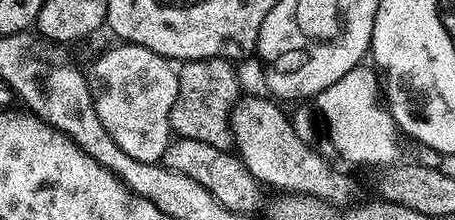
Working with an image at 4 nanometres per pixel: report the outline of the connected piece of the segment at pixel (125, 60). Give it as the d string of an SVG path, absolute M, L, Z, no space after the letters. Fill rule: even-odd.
M127 42L117 46L121 47L103 52L87 67L95 113L99 113L103 129L111 133L115 145L127 157L144 163L161 163L171 142L169 114L175 105L175 93L179 93L178 68L146 47Z

